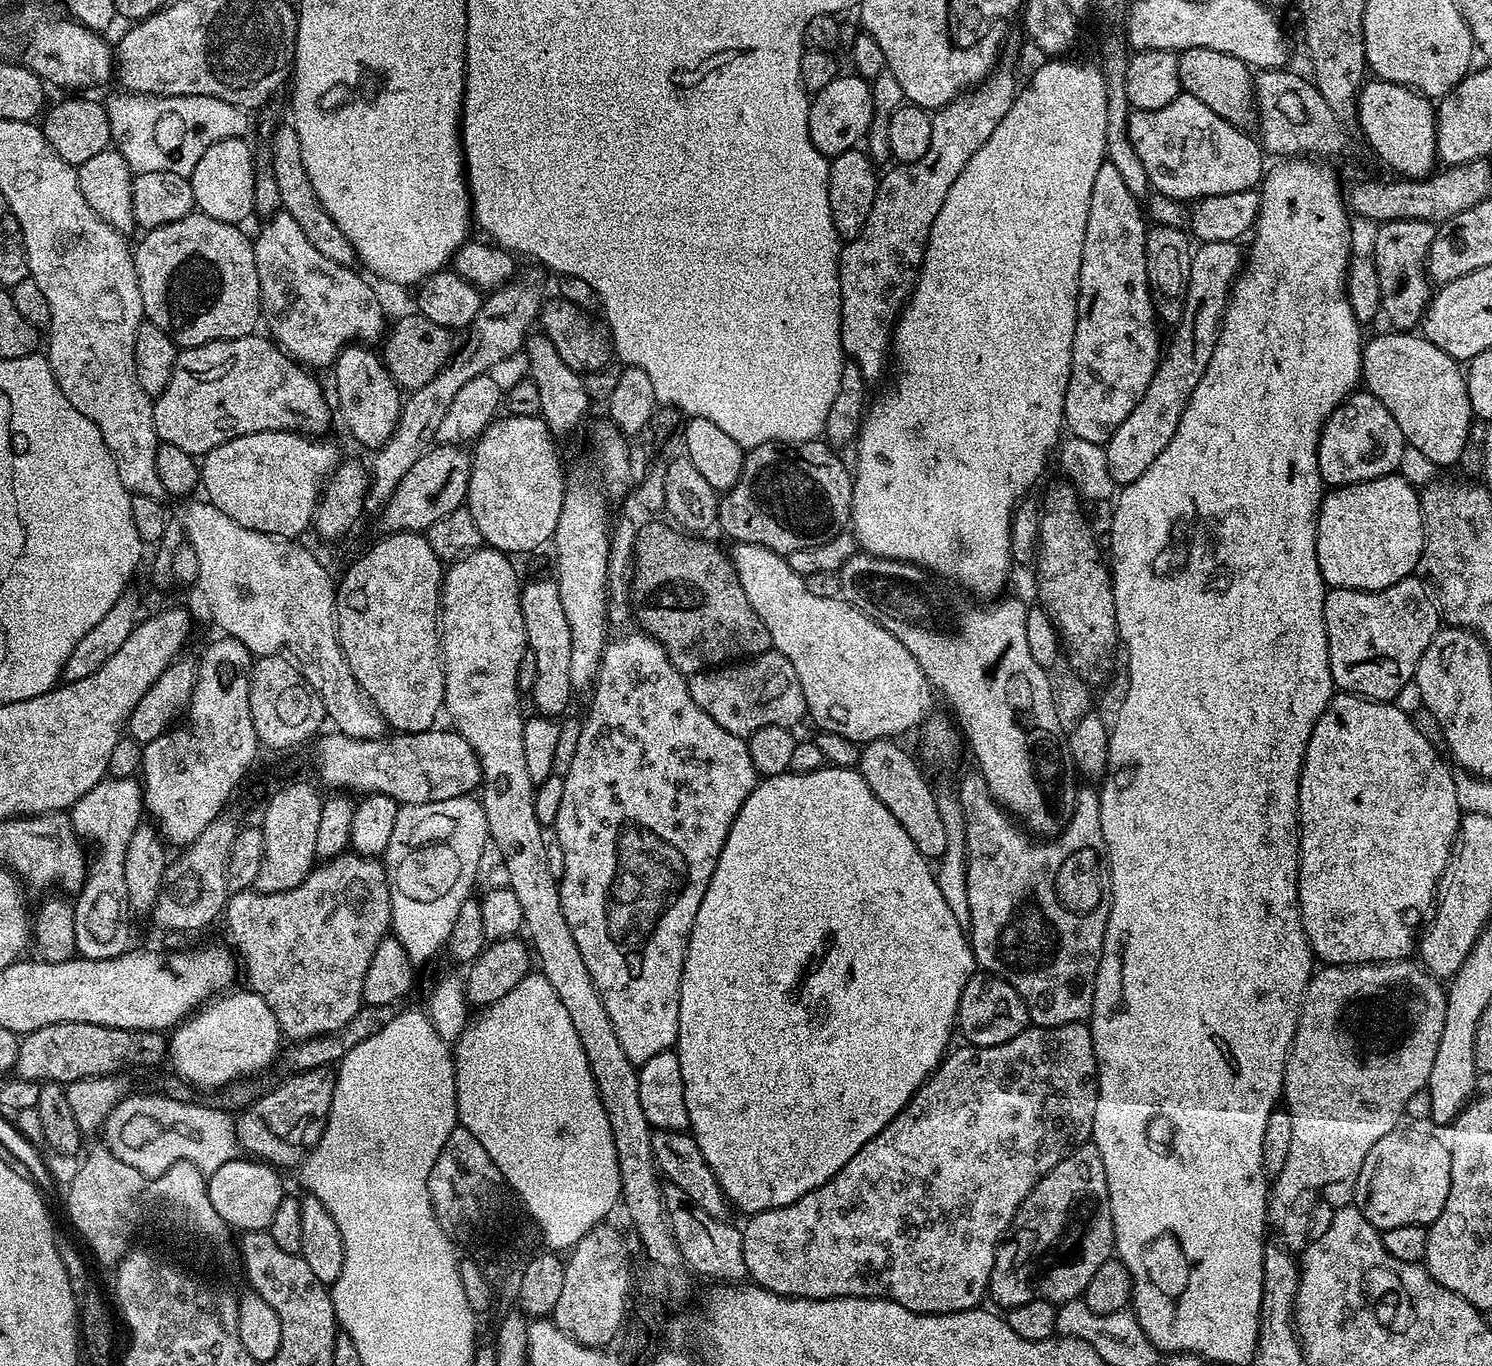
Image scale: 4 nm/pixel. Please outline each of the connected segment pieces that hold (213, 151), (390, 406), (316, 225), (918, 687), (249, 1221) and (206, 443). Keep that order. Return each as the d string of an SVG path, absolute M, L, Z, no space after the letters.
M243 137L223 139L206 148L189 176L196 208L227 224L239 225L252 216L254 196L255 155Z
M356 342L345 345L332 366L332 371L339 419L341 416L347 430L358 443L368 447L369 450L375 450L389 440L394 426L397 425L402 394L381 357L377 353L372 354L366 348L369 347Z
M285 122L280 129L278 128L275 129L277 132L272 140L270 155L280 191L281 209L291 214L294 222L298 222L298 226L302 226L302 234L306 234L310 246L314 246L318 254L326 254L326 258L339 264L351 265L356 260L356 251L352 249L342 230L338 230L338 226L326 214L322 202L318 202L314 188L306 178L306 166L302 166L302 148L298 142L298 134L288 122Z
M733 543L731 547L730 559L742 582L742 590L746 590L750 606L754 606L758 618L762 618L772 639L772 648L794 666L794 674L798 674L798 682L802 682L807 715L810 720L812 716L820 732L838 734L863 746L872 740L900 738L903 732L910 731L915 724L923 725L933 715L932 685L914 654L910 654L890 630L843 598L817 598L810 594L804 577L790 570L785 557L766 550L766 546Z
M237 1158L218 1166L208 1177L208 1193L214 1210L229 1229L240 1228L241 1233L262 1232L274 1222L274 1214L284 1200L286 1189L281 1174L269 1163L255 1158Z
M264 334L215 340L197 348L177 351L170 382L166 382L166 390L155 397L152 405L157 441L178 446L178 450L202 458L214 446L222 446L222 442L246 434L298 432L313 438L323 437L332 424L332 416L334 420L334 412L331 407L328 409L328 400L319 382L310 375L305 367Z

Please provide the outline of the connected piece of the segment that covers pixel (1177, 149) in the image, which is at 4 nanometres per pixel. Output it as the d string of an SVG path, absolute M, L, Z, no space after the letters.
M1187 94L1174 98L1174 102L1170 102L1170 106L1162 106L1162 110L1129 111L1128 133L1138 158L1142 158L1142 166L1146 166L1153 189L1181 202L1201 200L1203 196L1234 194L1243 188L1255 189L1258 178L1266 172L1266 153L1263 147L1258 146L1255 135L1218 118L1206 102L1198 102L1198 98Z

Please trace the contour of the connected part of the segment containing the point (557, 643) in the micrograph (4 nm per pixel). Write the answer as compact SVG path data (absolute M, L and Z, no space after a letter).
M555 579L532 580L529 584L527 581L520 589L520 609L528 639L527 651L530 653L530 660L536 663L536 673L532 676L532 704L536 707L533 709L542 716L563 717L568 703L574 699L570 682L570 622L566 622L566 613L562 610L562 598L558 594Z

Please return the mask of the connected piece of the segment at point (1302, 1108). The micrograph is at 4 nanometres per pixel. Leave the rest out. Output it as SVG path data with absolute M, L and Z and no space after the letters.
M1405 958L1382 964L1324 966L1308 982L1292 1049L1284 1064L1282 1100L1294 1130L1290 1155L1286 1166L1282 1166L1282 1174L1271 1181L1268 1194L1268 1224L1288 1240L1303 1234L1300 1219L1316 1196L1332 1204L1333 1209L1347 1208L1353 1203L1366 1154L1380 1138L1397 1131L1396 1123L1404 1116L1410 1094L1427 1089L1434 1054L1438 1054L1438 1038L1442 1038L1442 1026L1446 1026L1448 994L1445 985L1427 968L1410 961Z

